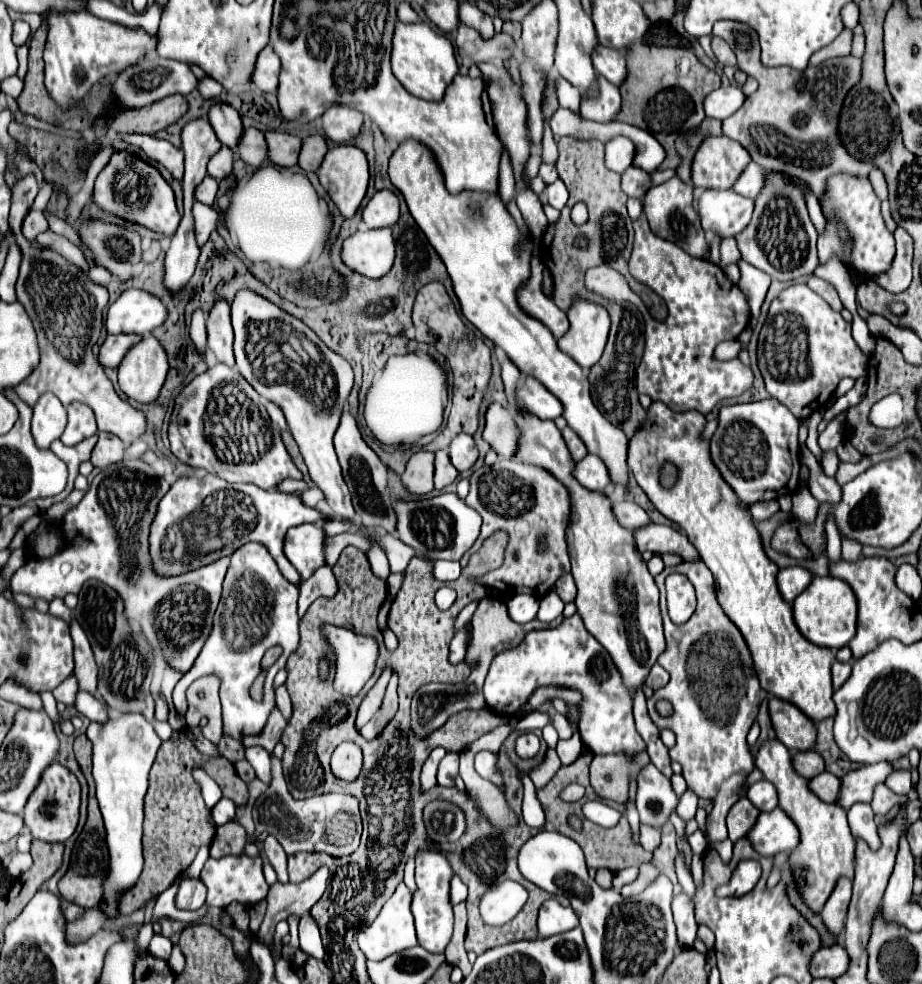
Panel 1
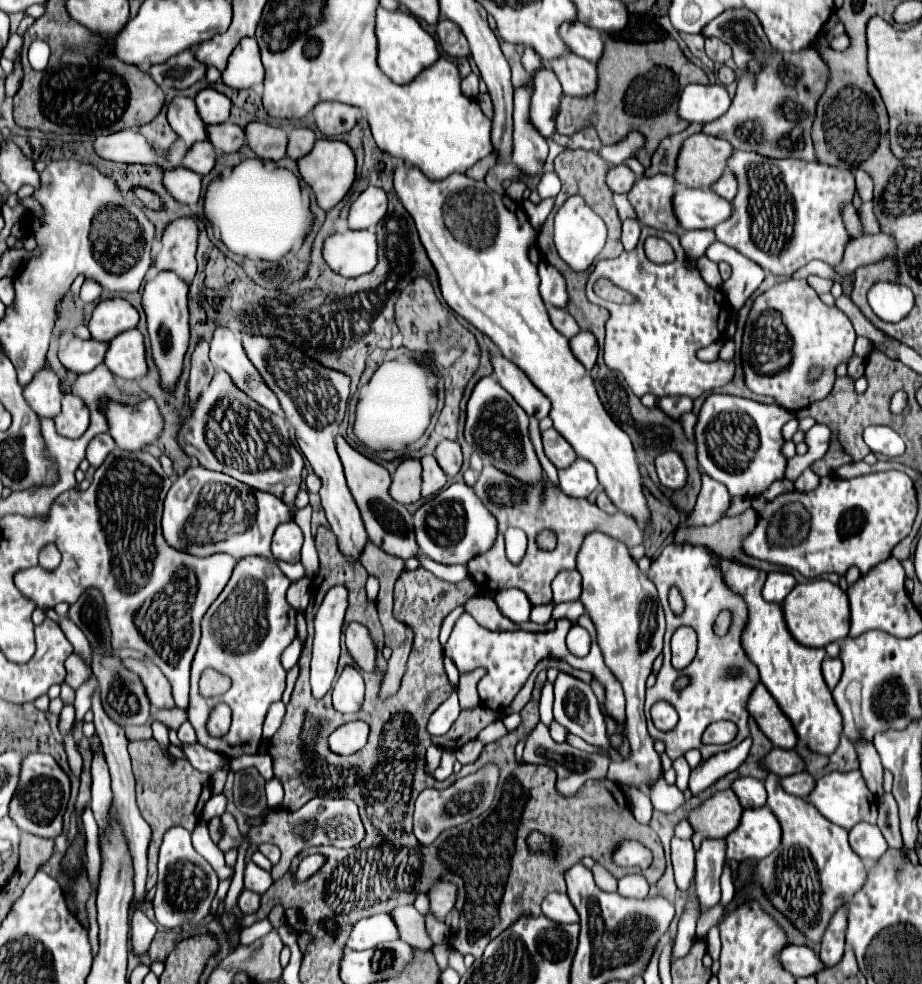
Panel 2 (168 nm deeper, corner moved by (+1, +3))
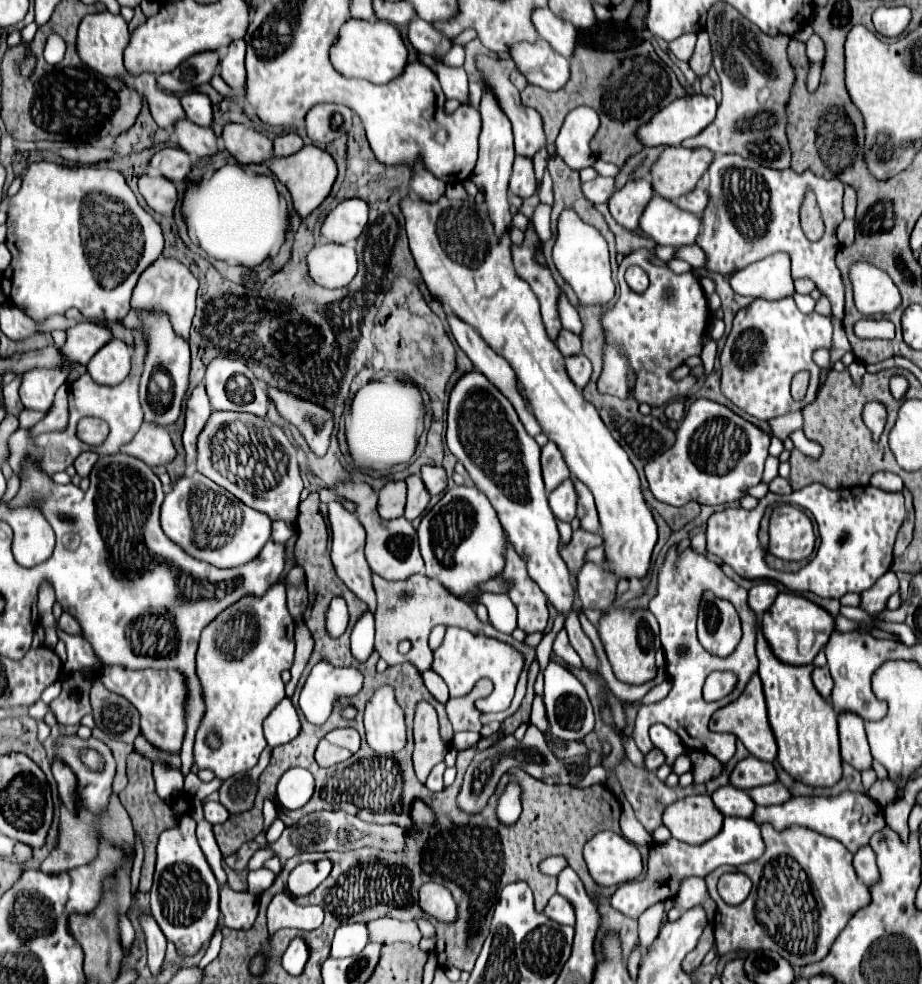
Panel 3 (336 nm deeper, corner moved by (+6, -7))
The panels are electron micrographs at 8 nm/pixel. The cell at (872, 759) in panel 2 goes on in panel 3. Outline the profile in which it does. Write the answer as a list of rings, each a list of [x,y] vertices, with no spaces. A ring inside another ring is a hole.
[[[838,712],[838,734],[842,760],[860,772],[872,766],[872,754],[864,732],[864,720],[854,712]]]

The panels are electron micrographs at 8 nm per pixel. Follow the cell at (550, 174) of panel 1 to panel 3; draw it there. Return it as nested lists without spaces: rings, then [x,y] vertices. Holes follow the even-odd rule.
[[[540,204],[532,216],[532,222],[534,222],[534,228],[540,236],[542,242],[550,240],[552,236],[552,230],[550,230],[550,206],[548,204]]]

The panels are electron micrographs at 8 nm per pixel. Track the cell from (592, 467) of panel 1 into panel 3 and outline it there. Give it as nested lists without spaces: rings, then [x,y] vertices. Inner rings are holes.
[[[568,478],[566,482],[562,482],[550,496],[550,510],[554,514],[556,520],[560,522],[572,522],[574,516],[576,516],[576,494],[574,494],[574,486],[572,486],[572,480]]]

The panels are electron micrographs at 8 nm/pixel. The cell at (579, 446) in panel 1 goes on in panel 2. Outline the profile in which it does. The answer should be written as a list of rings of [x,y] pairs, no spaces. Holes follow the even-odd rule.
[[[549,428],[549,430],[543,432],[543,448],[545,448],[545,454],[549,456],[549,460],[559,470],[561,468],[567,468],[577,458],[577,454],[571,448],[571,444],[555,428]]]

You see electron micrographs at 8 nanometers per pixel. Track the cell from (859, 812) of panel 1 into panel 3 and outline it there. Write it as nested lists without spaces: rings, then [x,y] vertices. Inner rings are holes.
[[[864,846],[858,854],[854,854],[854,870],[866,886],[874,886],[880,880],[878,866],[874,860],[874,852],[868,846]]]

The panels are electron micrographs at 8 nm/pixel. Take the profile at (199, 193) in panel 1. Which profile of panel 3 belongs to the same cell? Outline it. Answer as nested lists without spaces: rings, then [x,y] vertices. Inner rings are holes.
[[[142,174],[138,180],[138,190],[142,198],[146,200],[146,204],[158,214],[172,214],[178,202],[176,186],[168,178],[162,178],[162,176]]]

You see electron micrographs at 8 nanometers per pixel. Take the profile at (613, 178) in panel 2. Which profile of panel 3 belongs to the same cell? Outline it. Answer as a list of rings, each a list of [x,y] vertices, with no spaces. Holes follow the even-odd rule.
[[[596,176],[594,180],[582,182],[582,192],[586,196],[586,200],[600,204],[600,202],[608,202],[610,194],[614,192],[614,178],[604,178],[604,176]]]

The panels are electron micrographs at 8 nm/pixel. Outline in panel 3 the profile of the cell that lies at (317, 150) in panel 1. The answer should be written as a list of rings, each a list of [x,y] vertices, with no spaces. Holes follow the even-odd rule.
[[[296,132],[278,136],[274,140],[274,156],[288,156],[288,154],[296,154],[300,148],[304,146],[302,138]]]

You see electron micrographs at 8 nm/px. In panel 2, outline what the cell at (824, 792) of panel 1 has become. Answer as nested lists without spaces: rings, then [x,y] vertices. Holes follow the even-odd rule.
[[[801,772],[801,774],[795,774],[795,776],[785,776],[781,778],[781,786],[795,794],[795,796],[809,796],[811,790],[815,788],[815,778],[809,776],[809,772]]]

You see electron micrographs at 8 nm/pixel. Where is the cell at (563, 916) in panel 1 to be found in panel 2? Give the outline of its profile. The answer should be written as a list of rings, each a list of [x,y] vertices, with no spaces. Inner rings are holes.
[[[559,892],[549,894],[549,896],[543,900],[541,910],[543,910],[543,916],[547,916],[549,920],[553,920],[553,922],[557,922],[557,924],[579,922],[579,916],[577,916],[573,904],[569,902],[567,894],[559,894]]]

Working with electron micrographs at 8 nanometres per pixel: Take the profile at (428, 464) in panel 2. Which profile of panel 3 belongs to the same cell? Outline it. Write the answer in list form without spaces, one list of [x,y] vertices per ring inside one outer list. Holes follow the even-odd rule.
[[[408,476],[406,478],[406,486],[408,486],[408,496],[406,496],[406,508],[404,508],[404,516],[408,520],[418,518],[424,508],[430,502],[430,494],[426,494],[426,488],[422,488],[420,476]]]

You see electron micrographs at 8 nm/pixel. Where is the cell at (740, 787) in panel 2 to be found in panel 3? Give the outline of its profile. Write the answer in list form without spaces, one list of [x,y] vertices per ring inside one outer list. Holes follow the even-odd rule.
[[[720,786],[718,790],[712,792],[712,802],[714,806],[724,814],[724,816],[742,816],[750,818],[754,812],[754,802],[748,796],[746,790],[738,790],[734,786]]]

